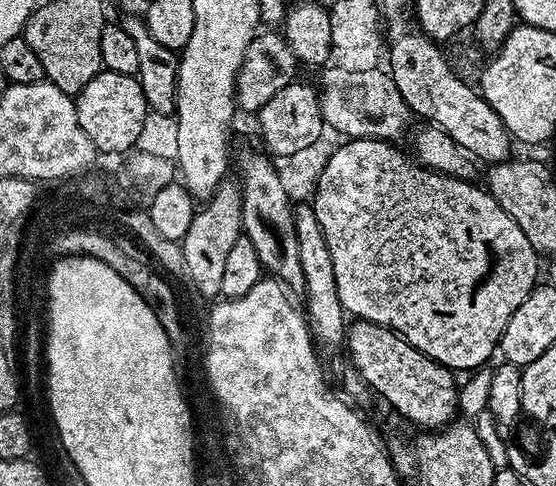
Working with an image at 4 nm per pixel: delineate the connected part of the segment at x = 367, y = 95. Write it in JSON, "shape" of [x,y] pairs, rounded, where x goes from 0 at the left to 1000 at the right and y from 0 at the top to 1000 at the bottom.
{"shape":[[[592,134],[576,150],[574,222],[585,257],[619,276],[621,286],[687,284],[719,288],[734,267],[741,233],[716,189],[705,154],[682,138],[662,144],[615,144]]]}

